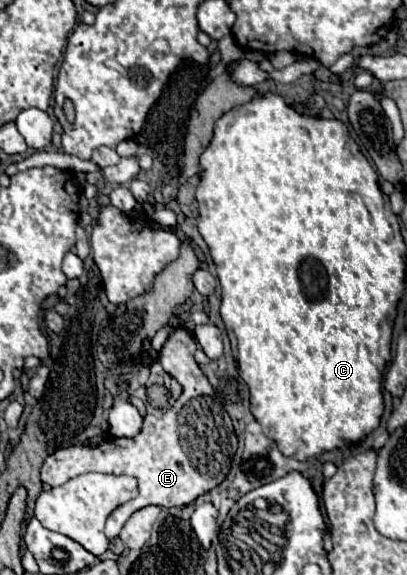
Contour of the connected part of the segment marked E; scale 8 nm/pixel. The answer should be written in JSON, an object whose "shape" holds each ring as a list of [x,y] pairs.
{"shape":[[[177,327],[163,349],[159,351],[159,361],[163,369],[175,377],[183,393],[177,403],[165,411],[163,417],[147,415],[143,429],[133,439],[111,437],[97,447],[67,447],[59,449],[47,457],[41,467],[41,481],[57,487],[83,473],[113,473],[113,475],[133,475],[139,481],[139,497],[117,507],[107,519],[107,537],[119,535],[123,523],[139,509],[147,505],[157,507],[185,507],[191,505],[203,493],[209,493],[229,475],[233,455],[237,451],[237,437],[231,419],[223,405],[217,401],[215,391],[199,365],[193,359],[197,349],[195,337]]]}

